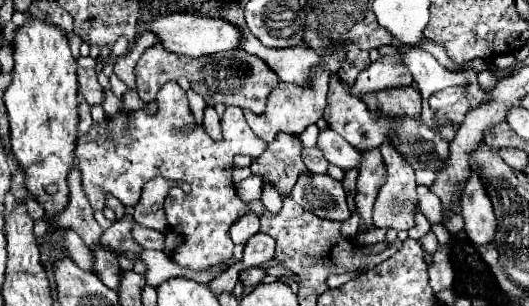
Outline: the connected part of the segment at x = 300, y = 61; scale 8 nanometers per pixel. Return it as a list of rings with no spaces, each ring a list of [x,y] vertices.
[[[244,27],[242,31],[242,47],[244,51],[260,57],[274,69],[280,81],[294,83],[294,85],[310,85],[310,71],[318,67],[320,55],[308,47],[286,47],[286,49],[270,49],[264,47],[250,29]]]

